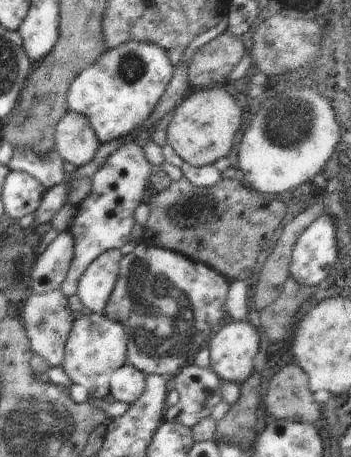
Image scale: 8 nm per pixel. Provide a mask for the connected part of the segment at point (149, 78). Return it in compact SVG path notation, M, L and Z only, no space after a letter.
M130 41L106 52L89 67L86 67L72 82L67 92L69 112L83 114L92 124L101 145L121 140L141 128L156 108L159 99L171 81L174 65L168 53L158 45Z

